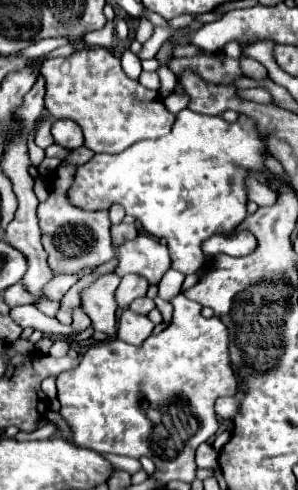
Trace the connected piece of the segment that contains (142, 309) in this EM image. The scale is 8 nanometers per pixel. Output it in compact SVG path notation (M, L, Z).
M140 297L140 299L134 299L134 301L130 303L130 309L132 309L132 311L136 311L136 313L144 313L144 315L150 313L154 307L156 307L154 301L148 299L148 297Z

